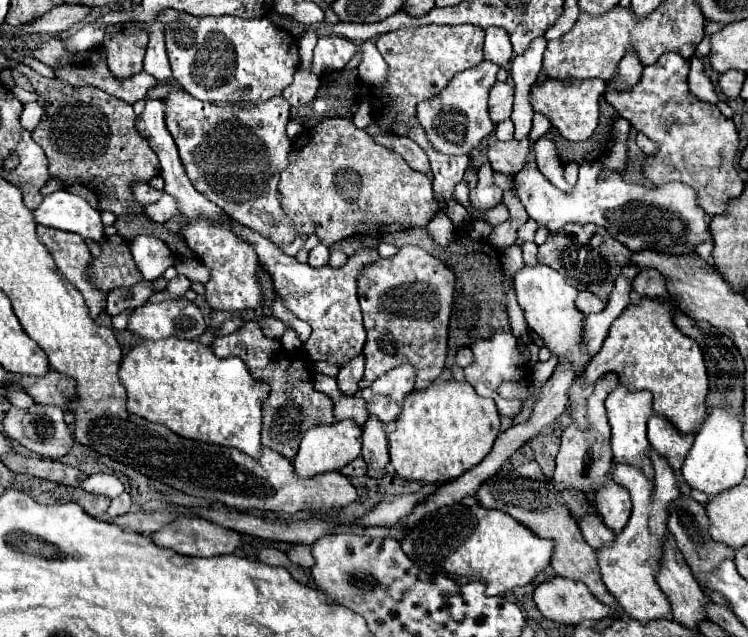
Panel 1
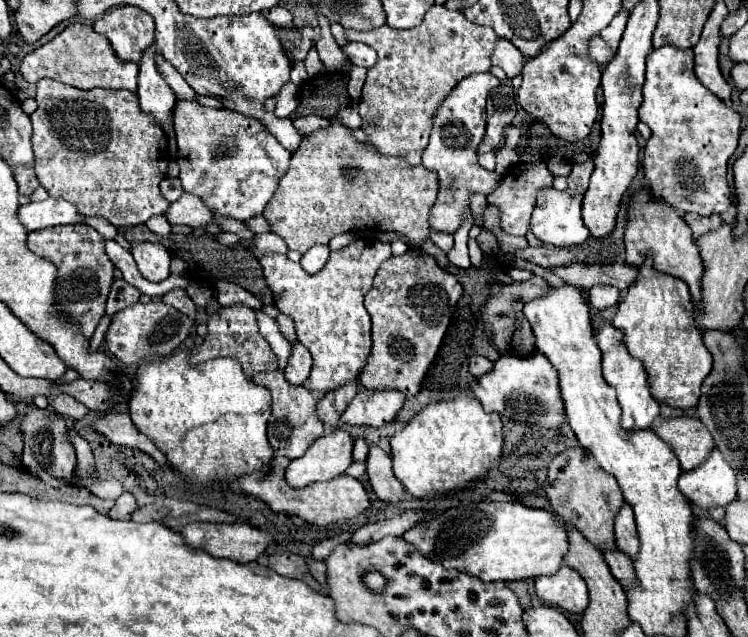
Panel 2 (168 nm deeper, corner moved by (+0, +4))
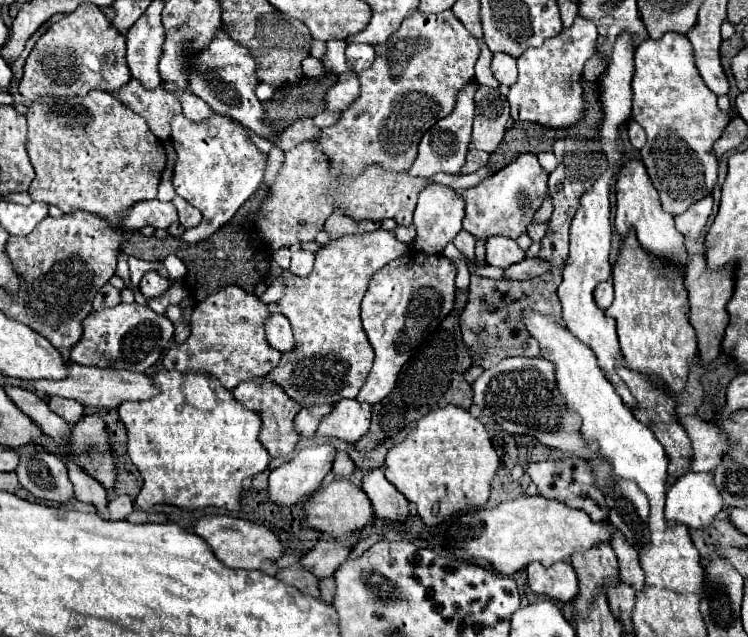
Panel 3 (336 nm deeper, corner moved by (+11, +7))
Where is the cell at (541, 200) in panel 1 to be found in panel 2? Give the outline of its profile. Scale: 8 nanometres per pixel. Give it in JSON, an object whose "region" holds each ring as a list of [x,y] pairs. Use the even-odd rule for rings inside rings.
{"region":[[[553,186],[541,188],[537,192],[537,204],[531,216],[531,232],[535,232],[535,236],[541,242],[553,244],[559,248],[583,244],[589,236],[589,230],[581,218],[581,200],[583,200],[583,194],[571,194],[569,190],[555,190]]]}

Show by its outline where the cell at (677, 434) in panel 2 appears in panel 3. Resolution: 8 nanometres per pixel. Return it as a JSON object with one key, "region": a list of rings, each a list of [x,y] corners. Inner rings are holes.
{"region":[[[692,415],[680,419],[680,423],[686,429],[688,437],[692,439],[692,447],[694,447],[692,471],[714,473],[722,457],[730,451],[732,443],[728,443],[728,435],[722,433],[718,427]]]}

